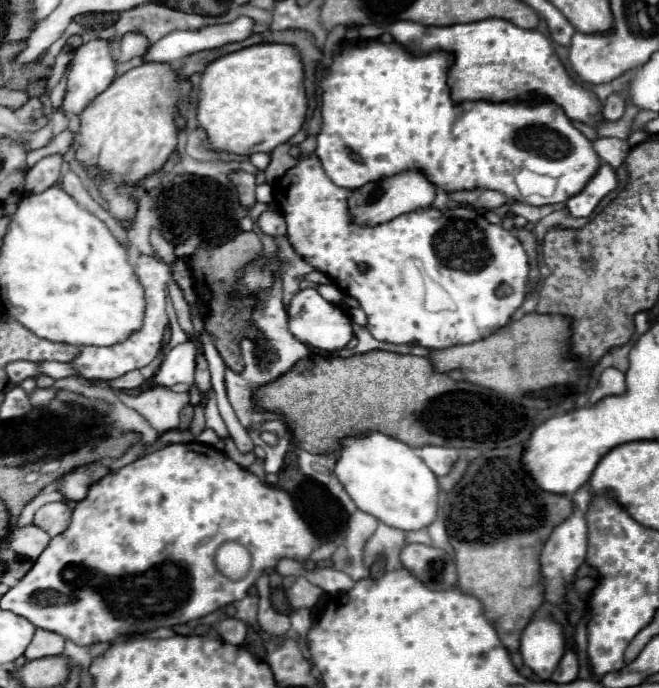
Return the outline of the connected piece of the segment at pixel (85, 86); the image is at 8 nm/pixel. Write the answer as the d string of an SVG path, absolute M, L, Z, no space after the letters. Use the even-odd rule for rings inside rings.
M92 39L88 43L82 43L76 49L76 57L70 63L68 69L68 81L66 81L66 95L60 105L60 111L64 115L80 115L94 97L98 97L112 81L116 73L116 59L110 55L110 45L104 39Z

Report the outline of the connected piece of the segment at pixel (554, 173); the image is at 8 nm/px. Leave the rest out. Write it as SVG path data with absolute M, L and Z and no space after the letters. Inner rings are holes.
M366 41L366 43L352 43L352 45L344 45L336 57L334 57L334 63L330 67L330 75L322 81L322 131L318 135L318 147L316 147L316 155L320 157L322 161L322 167L326 171L326 175L340 187L346 187L346 189L358 189L370 181L376 181L378 177L390 177L402 169L422 169L430 181L434 181L434 185L438 185L440 189L446 189L446 191L458 191L458 189L476 189L476 187L482 187L482 189L494 189L494 191L500 191L504 195L508 195L510 199L514 201L522 201L522 203L530 203L530 205L548 205L548 203L564 203L568 201L570 197L574 197L576 193L580 193L586 183L594 177L594 173L600 169L600 157L598 153L594 151L592 147L592 141L588 141L572 123L570 119L564 115L564 111L554 105L554 103L536 103L536 105L530 105L530 103L522 103L522 101L514 101L514 103L490 103L490 101L476 101L476 103L462 103L462 105L454 105L450 101L450 89L446 85L446 73L448 73L448 67L452 65L452 55L450 53L428 53L424 57L416 57L416 55L410 55L406 53L398 43L392 43L392 45L384 45L380 41ZM514 169L530 169L538 175L548 175L548 177L554 177L558 181L558 189L552 197L540 197L540 195L530 195L530 197L522 197L516 189L516 183L514 183Z

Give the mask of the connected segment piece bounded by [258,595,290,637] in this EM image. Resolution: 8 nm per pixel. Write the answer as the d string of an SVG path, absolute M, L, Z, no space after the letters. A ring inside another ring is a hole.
M262 595L260 599L260 609L258 609L258 625L262 631L268 631L274 637L282 637L286 635L286 631L290 629L290 619L286 615L280 615L272 609L268 595Z

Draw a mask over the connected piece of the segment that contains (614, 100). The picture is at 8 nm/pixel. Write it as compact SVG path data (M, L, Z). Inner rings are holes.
M612 93L604 103L604 119L618 121L624 115L624 97L620 93Z

